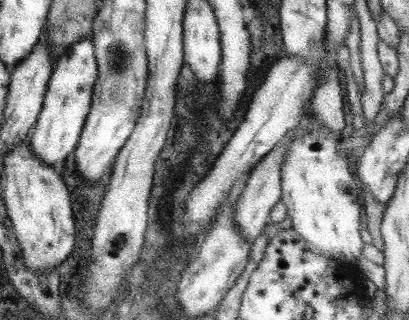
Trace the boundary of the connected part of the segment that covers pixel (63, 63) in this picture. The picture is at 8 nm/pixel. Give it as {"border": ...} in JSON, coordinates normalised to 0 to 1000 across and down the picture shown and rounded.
{"border":[[[205,119],[188,128],[159,163],[130,200],[105,328],[68,428],[76,478],[95,491],[95,503],[139,528],[147,528],[156,494],[188,456],[220,344],[227,263],[240,234],[222,125]]]}

